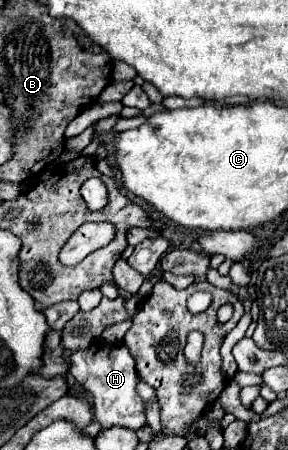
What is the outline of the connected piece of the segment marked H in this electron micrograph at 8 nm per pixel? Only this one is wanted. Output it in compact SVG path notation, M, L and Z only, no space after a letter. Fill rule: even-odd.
M110 346L106 348L106 352L96 352L96 350L98 348L94 348L94 352L90 350L74 352L70 356L70 374L96 400L94 418L100 422L102 428L112 428L112 426L124 426L130 430L142 428L146 424L146 414L142 398L136 392L138 376L134 368L134 358L130 356L126 346Z

